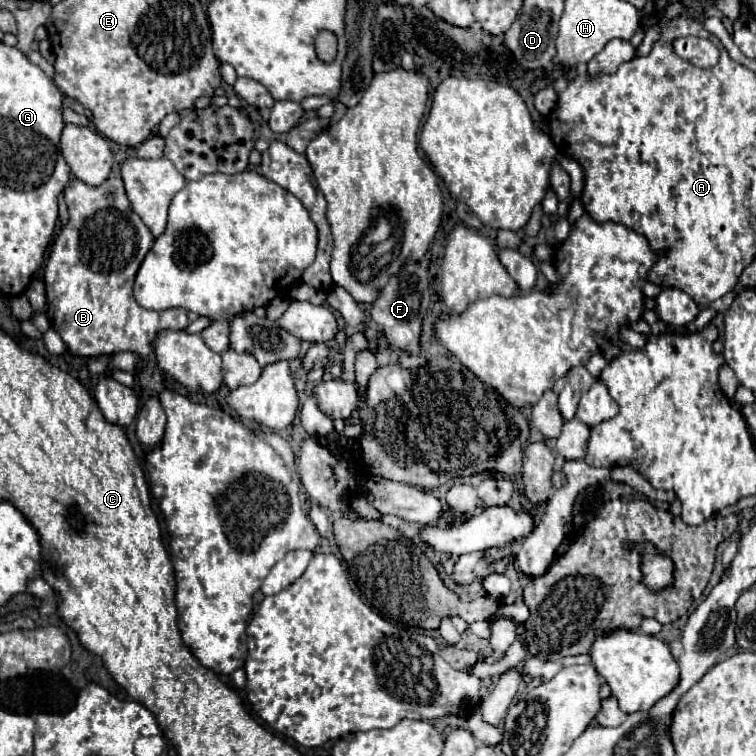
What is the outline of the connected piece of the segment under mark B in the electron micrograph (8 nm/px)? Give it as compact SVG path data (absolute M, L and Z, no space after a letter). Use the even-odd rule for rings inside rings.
M121 176L107 178L105 184L99 186L87 186L85 182L71 178L71 182L63 190L63 196L69 208L69 224L61 228L59 236L55 238L45 266L47 316L53 322L51 326L59 332L63 342L77 356L101 356L101 354L117 354L131 350L141 356L141 362L137 366L141 368L149 360L149 354L153 350L153 340L159 330L163 328L183 330L189 324L187 312L183 308L169 308L159 312L147 310L141 308L133 296L135 274L145 254L151 250L155 236L143 224L143 220L133 212L125 196Z

